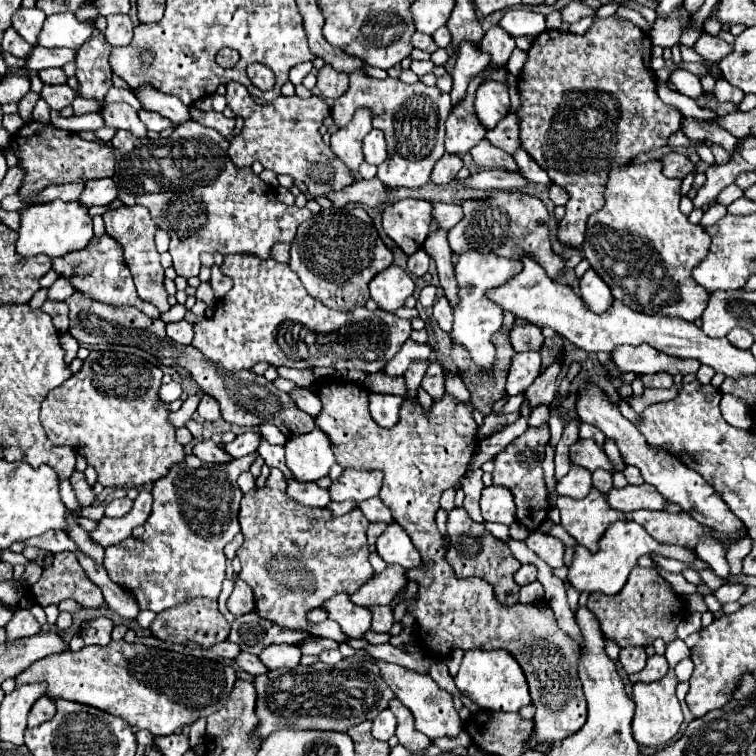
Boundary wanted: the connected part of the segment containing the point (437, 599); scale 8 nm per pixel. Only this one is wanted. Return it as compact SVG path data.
M328 380L320 382L318 388L316 394L320 396L322 410L314 422L330 438L336 462L342 468L384 472L380 498L388 504L394 520L408 532L422 554L424 568L408 572L408 578L420 584L416 604L412 604L408 612L418 620L418 634L424 650L430 648L432 654L442 658L454 648L508 650L522 666L536 706L534 730L524 744L526 750L534 750L542 744L552 746L558 740L576 734L586 722L586 700L576 672L580 648L558 630L552 608L546 602L502 606L494 600L488 582L480 578L458 580L444 560L446 552L434 516L440 508L438 500L442 492L464 476L466 466L476 452L476 422L470 414L472 408L458 404L452 396L444 394L442 402L432 404L428 420L419 401L406 397L400 422L392 428L382 428L370 416L370 398L362 384Z

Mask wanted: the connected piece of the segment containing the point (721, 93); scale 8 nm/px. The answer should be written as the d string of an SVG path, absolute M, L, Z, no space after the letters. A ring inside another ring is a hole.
M720 78L716 82L716 88L712 90L714 96L720 100L720 102L726 102L726 100L734 100L734 102L742 102L744 98L744 92L738 90L736 86L732 86L730 82L726 82L724 78Z

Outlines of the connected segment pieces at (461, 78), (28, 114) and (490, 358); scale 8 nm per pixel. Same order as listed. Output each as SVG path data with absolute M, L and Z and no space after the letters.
M466 42L460 46L456 66L454 66L454 74L452 74L452 78L454 78L454 88L450 92L452 104L458 102L458 98L462 98L462 94L466 94L468 82L476 74L480 74L488 64L490 64L490 56L486 52L478 50L472 44L466 44Z
M30 92L30 94L26 94L26 98L22 98L22 100L18 102L18 114L20 114L20 118L22 118L24 122L30 122L30 120L32 120L32 108L34 108L34 104L36 104L38 98L40 98L40 94Z
M468 252L458 256L456 264L456 280L460 286L460 304L458 310L454 310L454 328L450 332L450 338L460 344L472 358L472 362L480 370L494 370L496 366L496 346L492 342L492 336L500 330L502 326L502 310L490 302L484 292L488 288L500 286L514 274L522 270L520 262L510 262L506 258L494 258L492 254L482 254L482 252Z

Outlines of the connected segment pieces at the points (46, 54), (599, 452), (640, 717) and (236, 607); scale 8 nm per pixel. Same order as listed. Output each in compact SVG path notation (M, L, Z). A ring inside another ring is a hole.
M36 46L36 48L32 48L32 52L24 60L24 64L26 64L28 70L38 72L38 70L44 70L44 68L50 68L50 66L62 68L70 60L74 60L72 50L46 50L42 46Z
M578 440L570 446L568 452L570 464L574 466L582 466L588 472L594 472L598 468L608 470L608 472L616 472L616 466L612 464L612 460L606 456L606 452L592 440Z
M674 664L670 666L670 674L666 674L666 678L662 680L656 680L656 682L636 682L634 684L634 692L632 692L632 700L636 704L636 714L634 714L634 720L632 720L632 734L636 738L638 744L642 746L664 746L668 744L676 734L678 734L678 728L684 720L682 716L682 708L680 708L680 702L674 694L674 688L676 688L676 676L674 676Z
M236 580L234 590L232 590L226 606L228 606L228 610L230 610L232 614L236 614L236 616L238 616L238 614L252 612L252 610L254 610L254 596L252 596L250 586L248 586L246 582L242 582L242 580Z

